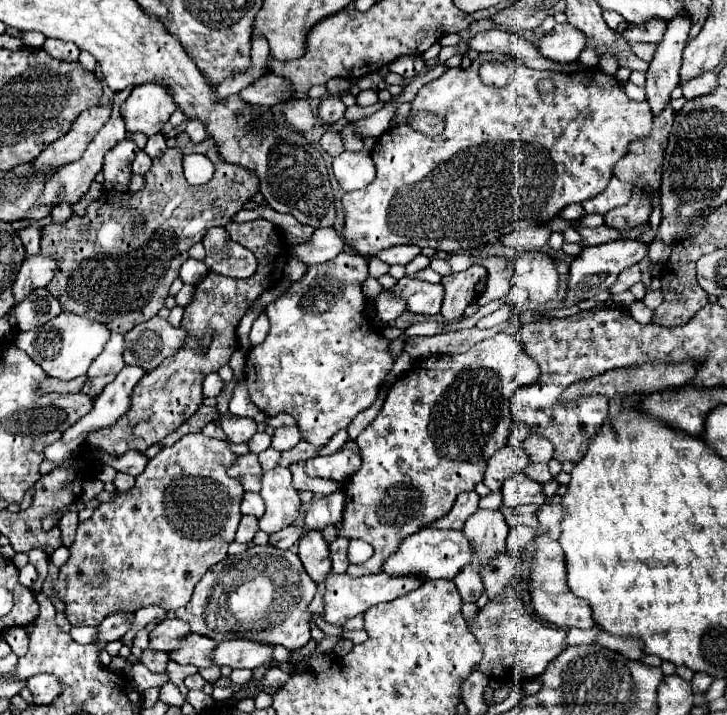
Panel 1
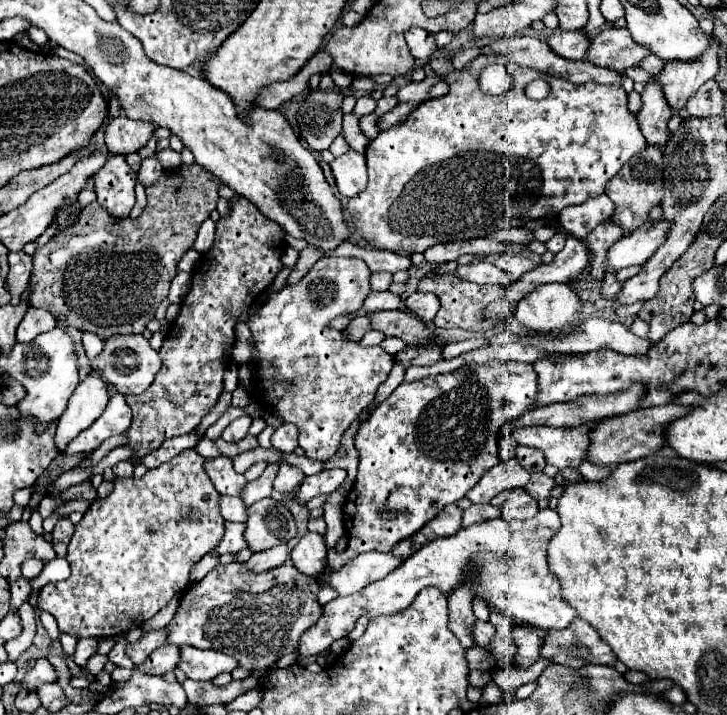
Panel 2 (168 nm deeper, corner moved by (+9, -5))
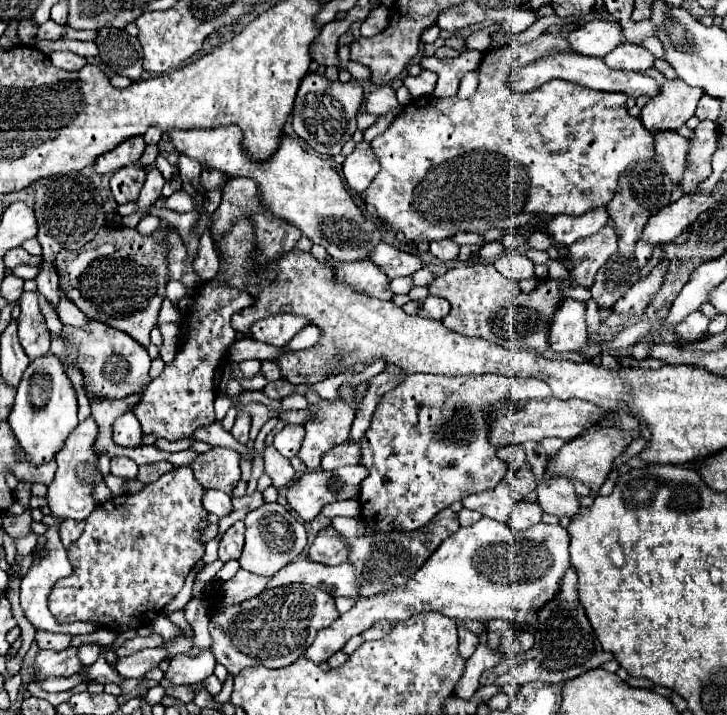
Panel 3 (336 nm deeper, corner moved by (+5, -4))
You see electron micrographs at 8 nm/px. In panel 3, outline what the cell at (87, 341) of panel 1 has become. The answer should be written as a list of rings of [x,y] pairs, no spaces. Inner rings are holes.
[[[43,355],[29,363],[17,387],[15,405],[9,415],[9,425],[33,463],[45,463],[55,457],[65,441],[65,435],[77,425],[77,395],[63,363],[55,355]]]

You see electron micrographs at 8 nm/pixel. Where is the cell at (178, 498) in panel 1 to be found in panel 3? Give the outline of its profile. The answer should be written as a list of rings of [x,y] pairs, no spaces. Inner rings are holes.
[[[183,465],[161,475],[157,481],[143,485],[137,493],[117,495],[99,503],[85,519],[83,535],[67,549],[67,557],[73,563],[73,575],[69,579],[59,579],[49,595],[49,611],[53,617],[59,623],[93,621],[113,633],[149,625],[155,619],[155,613],[181,591],[189,571],[205,555],[205,543],[201,543],[201,535],[209,525],[209,513],[201,503],[205,493],[207,489],[197,483],[193,469]]]

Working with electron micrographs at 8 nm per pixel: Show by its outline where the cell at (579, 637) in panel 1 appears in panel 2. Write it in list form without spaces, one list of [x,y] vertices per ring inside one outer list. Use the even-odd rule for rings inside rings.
[[[540,658],[527,669],[521,669],[511,665],[506,669],[495,671],[493,673],[493,682],[495,682],[503,692],[517,690],[517,688],[523,684],[536,681],[550,663],[549,660]]]

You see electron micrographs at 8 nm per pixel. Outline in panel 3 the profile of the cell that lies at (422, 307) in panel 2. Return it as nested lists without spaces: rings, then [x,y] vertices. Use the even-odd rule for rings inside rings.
[[[425,297],[419,301],[409,301],[403,305],[403,311],[409,315],[421,315],[427,319],[443,319],[449,313],[449,303],[443,297]]]

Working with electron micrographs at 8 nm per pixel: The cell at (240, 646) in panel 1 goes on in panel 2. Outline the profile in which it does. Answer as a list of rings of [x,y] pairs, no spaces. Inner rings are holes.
[[[181,646],[181,660],[177,668],[185,672],[189,680],[213,680],[221,672],[237,668],[237,660],[217,650],[199,650],[193,646]]]

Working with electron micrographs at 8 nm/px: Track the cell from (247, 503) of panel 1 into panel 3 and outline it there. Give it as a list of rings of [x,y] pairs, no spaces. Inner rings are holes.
[[[211,489],[205,493],[203,497],[203,507],[217,515],[217,517],[227,517],[231,511],[233,511],[233,505],[231,505],[231,497],[225,493],[225,491],[217,491],[217,489]]]

